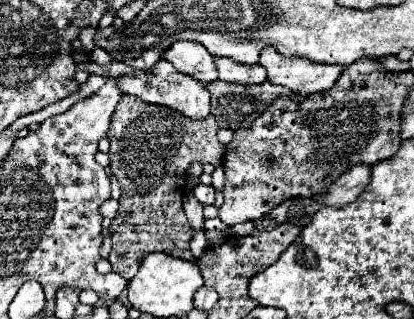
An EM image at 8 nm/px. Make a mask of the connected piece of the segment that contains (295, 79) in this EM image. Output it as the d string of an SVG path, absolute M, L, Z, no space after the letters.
M274 47L262 49L260 65L268 71L270 83L284 85L300 95L332 89L332 85L344 71L344 67L338 65L322 65L308 59L286 59Z

